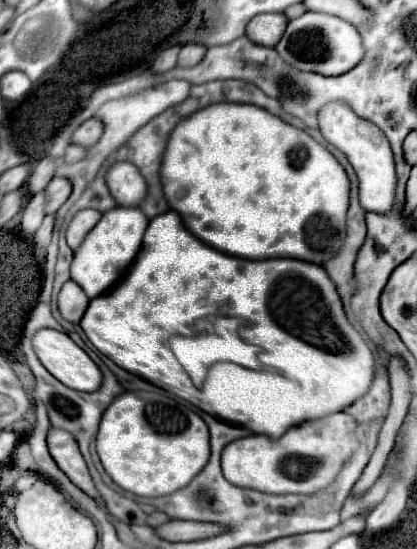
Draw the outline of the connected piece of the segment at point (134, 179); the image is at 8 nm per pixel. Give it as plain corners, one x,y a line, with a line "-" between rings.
113,163
105,173
105,183
121,207
137,207
137,201
145,195
145,179
133,163

